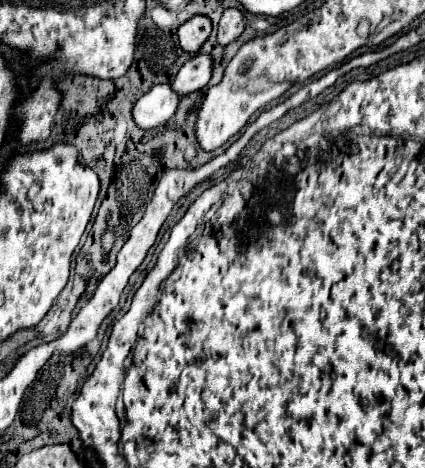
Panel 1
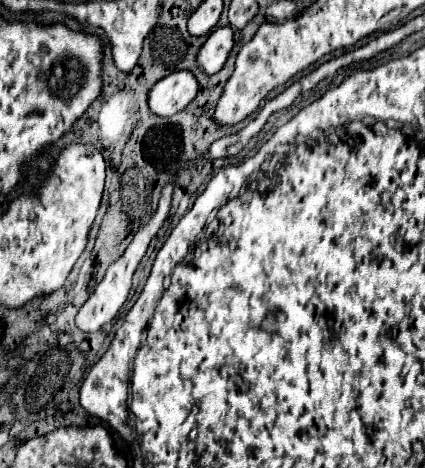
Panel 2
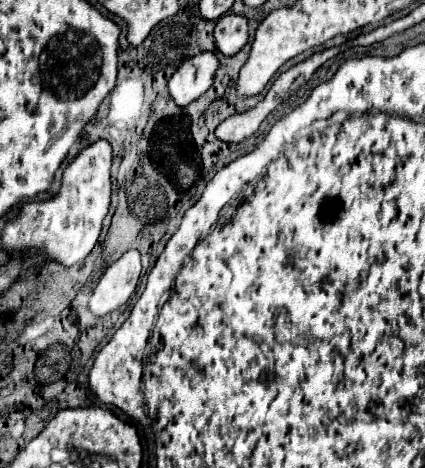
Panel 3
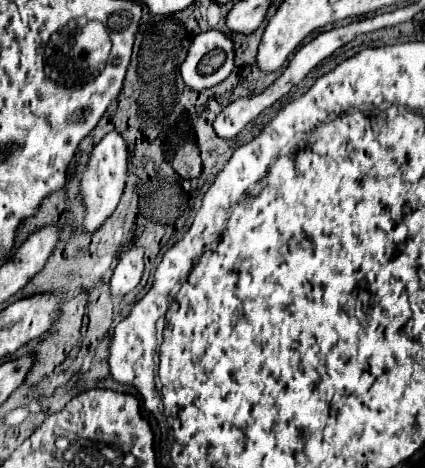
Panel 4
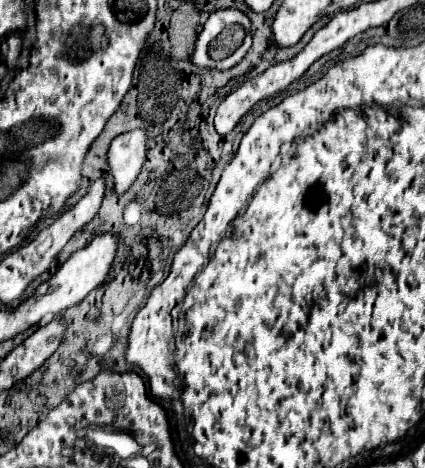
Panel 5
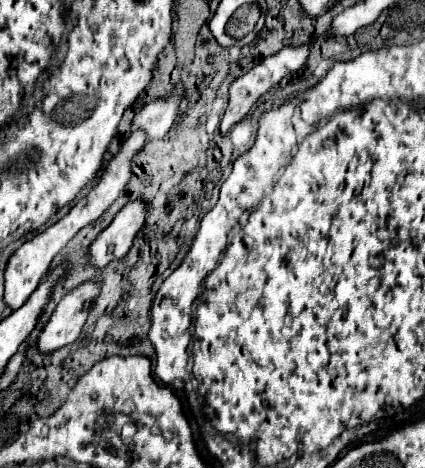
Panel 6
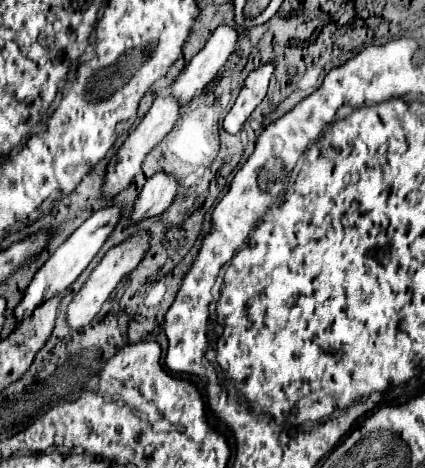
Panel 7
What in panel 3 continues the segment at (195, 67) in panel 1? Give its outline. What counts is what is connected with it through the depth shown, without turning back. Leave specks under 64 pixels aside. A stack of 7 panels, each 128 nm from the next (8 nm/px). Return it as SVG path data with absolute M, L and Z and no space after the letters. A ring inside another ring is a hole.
M224 14L218 18L216 30L216 50L220 54L236 54L248 42L248 18L242 14Z

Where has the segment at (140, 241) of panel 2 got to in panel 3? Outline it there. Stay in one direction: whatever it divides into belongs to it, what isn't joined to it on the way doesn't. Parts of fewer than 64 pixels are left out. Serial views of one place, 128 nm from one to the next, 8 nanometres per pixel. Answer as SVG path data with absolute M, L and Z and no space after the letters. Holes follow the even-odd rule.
M130 250L120 260L112 262L100 278L98 286L94 288L94 294L88 304L90 312L96 316L104 316L126 304L136 290L140 270L142 264L138 250Z

